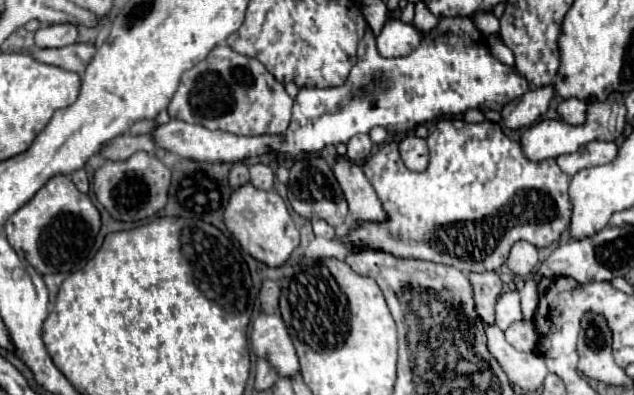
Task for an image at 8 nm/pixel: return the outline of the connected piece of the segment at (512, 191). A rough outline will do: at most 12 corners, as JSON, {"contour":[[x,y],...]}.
{"contour":[[441,119],[431,161],[363,163],[387,219],[339,241],[465,273],[573,213],[555,159],[491,121]]}

